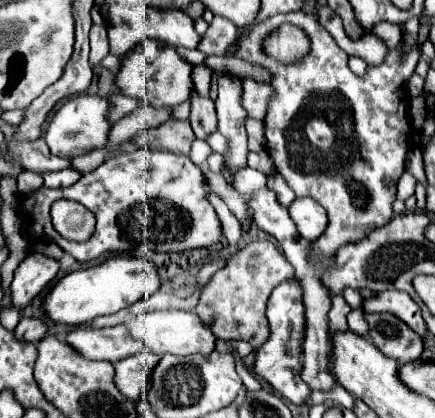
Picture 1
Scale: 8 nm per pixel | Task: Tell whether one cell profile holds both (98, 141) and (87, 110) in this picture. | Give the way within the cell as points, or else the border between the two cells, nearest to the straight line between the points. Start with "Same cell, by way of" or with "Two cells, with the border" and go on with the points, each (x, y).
Same cell, by way of (94, 126)

